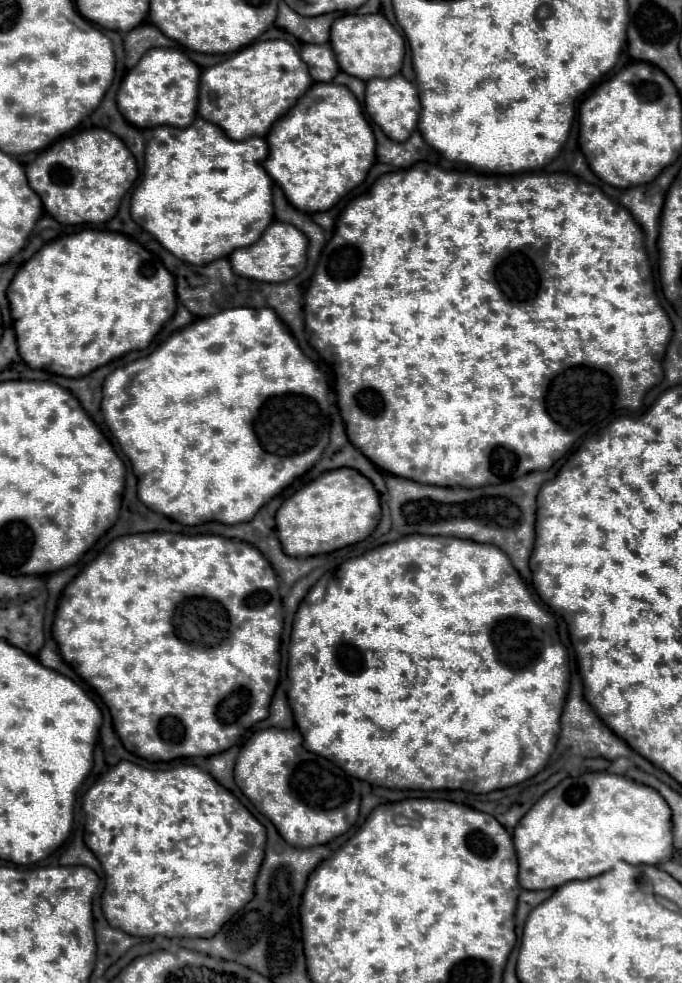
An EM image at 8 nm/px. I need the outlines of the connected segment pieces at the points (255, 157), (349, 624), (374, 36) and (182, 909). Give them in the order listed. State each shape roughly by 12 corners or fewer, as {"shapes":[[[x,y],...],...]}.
{"shapes":[[[156,127],[132,219],[186,263],[274,219],[266,139]],[[408,535],[294,615],[302,745],[534,777],[570,685],[508,555]],[[382,13],[338,17],[330,45],[362,81],[396,75],[402,35]],[[120,761],[88,789],[102,911],[214,937],[266,829],[208,771]]]}

